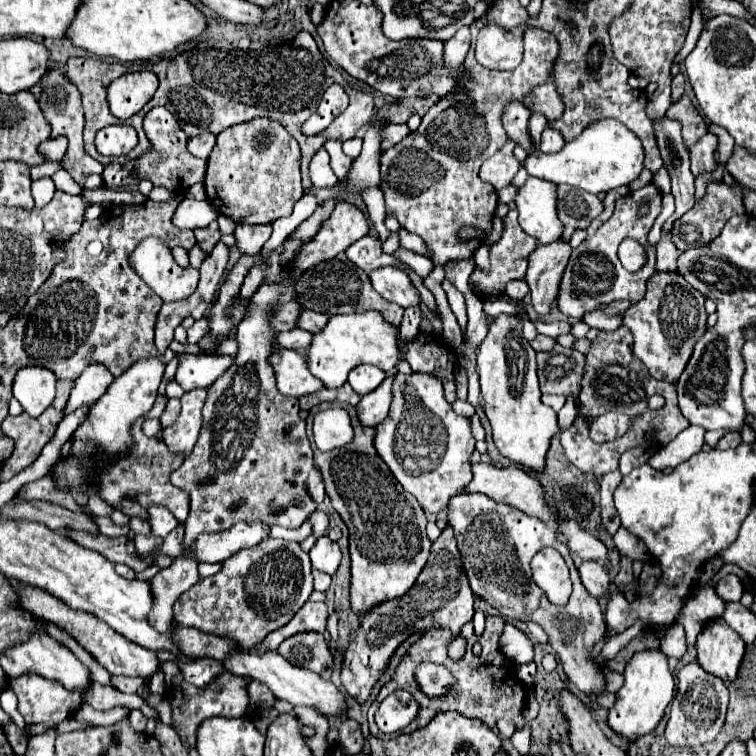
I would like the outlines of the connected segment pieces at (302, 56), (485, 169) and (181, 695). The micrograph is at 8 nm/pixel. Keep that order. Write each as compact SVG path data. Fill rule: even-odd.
M206 12L206 16L208 16L208 32L204 36L188 42L184 46L184 52L178 54L178 58L160 60L160 62L152 64L152 72L156 72L156 76L160 78L160 86L158 86L154 98L142 108L142 112L134 114L126 122L136 128L140 142L132 150L132 154L124 156L120 162L136 160L150 148L150 140L146 138L146 134L142 130L142 118L148 112L148 108L154 108L154 106L170 108L170 112L176 116L176 120L180 122L180 128L188 134L188 138L200 136L204 132L220 134L222 130L226 130L234 124L248 122L256 116L268 116L268 118L280 122L300 142L302 186L304 186L304 190L310 190L312 188L310 168L308 168L310 160L328 140L344 142L348 138L354 138L356 132L360 130L360 126L365 124L373 124L378 122L378 119L379 122L384 120L393 124L402 124L407 123L408 118L416 114L414 108L392 103L380 108L378 116L374 111L374 98L366 92L352 90L348 86L348 82L344 80L344 76L322 56L316 40L308 32L300 32L294 40L284 42L284 44L268 44L260 36L258 36L258 40L252 40L252 30L248 32L246 26L232 28L232 24L228 20L216 16L214 12ZM240 38L250 38L254 42L252 48L238 50L232 42L236 42ZM334 82L344 86L346 94L350 96L348 108L342 114L338 114L338 118L334 118L332 124L324 132L320 132L316 136L304 136L302 124L314 114L318 102L322 100L324 90Z
M510 140L508 146L504 146L504 150L496 152L488 162L484 162L484 166L480 170L480 176L486 182L492 182L492 186L496 186L496 190L508 186L520 168L520 166L516 166L516 160L512 156L514 146L516 146L516 142Z
M222 674L212 686L206 686L204 690L188 686L188 692L184 688L174 688L172 692L166 694L166 698L172 704L172 714L174 714L174 728L178 730L184 746L194 746L196 744L196 730L202 720L212 718L212 716L224 716L224 718L242 718L244 710L248 706L248 694L246 694L246 680L234 674Z

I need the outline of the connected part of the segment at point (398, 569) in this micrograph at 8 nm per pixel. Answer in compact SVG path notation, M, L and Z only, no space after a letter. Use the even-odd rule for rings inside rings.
M338 406L352 418L354 440L338 452L324 454L314 448L314 460L324 474L326 494L330 496L334 510L342 516L350 530L350 602L354 614L364 618L364 614L368 614L374 606L400 598L414 586L428 562L432 542L426 536L426 516L420 504L394 480L392 472L374 448L376 428L364 428L354 406Z

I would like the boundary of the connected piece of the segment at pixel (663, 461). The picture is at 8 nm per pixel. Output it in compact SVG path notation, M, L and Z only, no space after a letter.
M688 426L686 430L682 430L678 434L676 440L672 440L670 444L662 446L660 450L656 450L652 454L652 458L648 460L648 464L654 470L664 470L664 468L674 468L680 462L688 460L692 454L700 452L702 444L704 444L704 428L700 426Z

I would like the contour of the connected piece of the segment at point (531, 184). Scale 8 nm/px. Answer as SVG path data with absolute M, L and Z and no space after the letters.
M536 176L528 178L516 196L516 208L520 214L518 222L528 236L538 240L538 244L556 242L564 232L556 202L556 184Z

